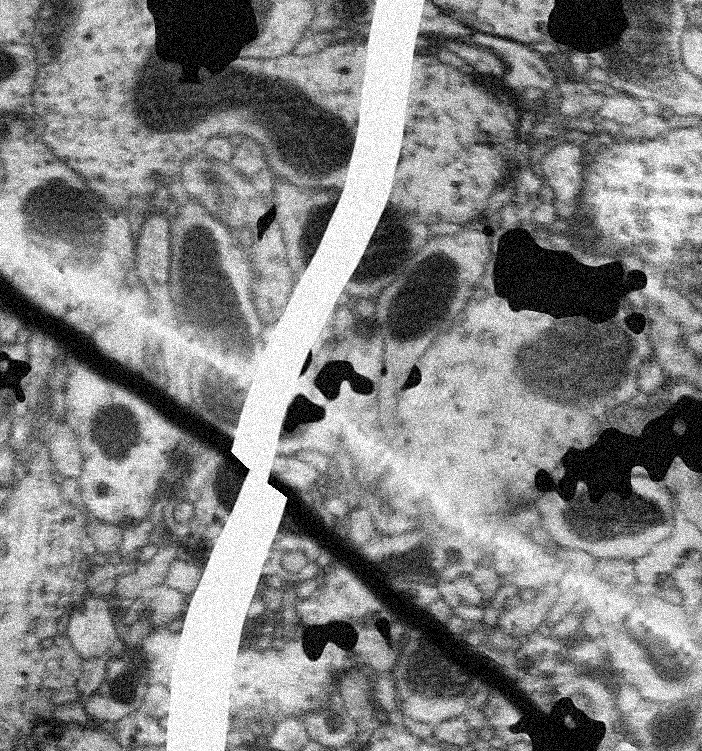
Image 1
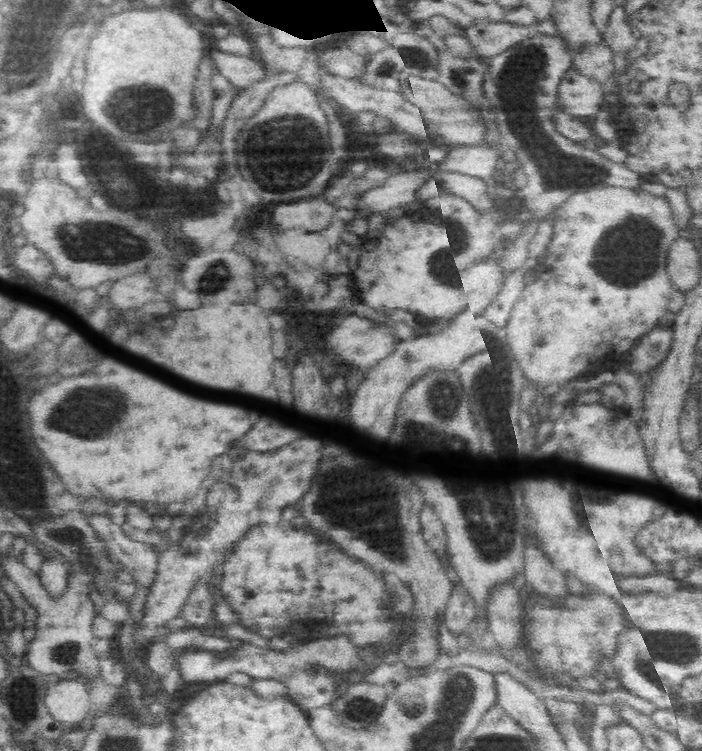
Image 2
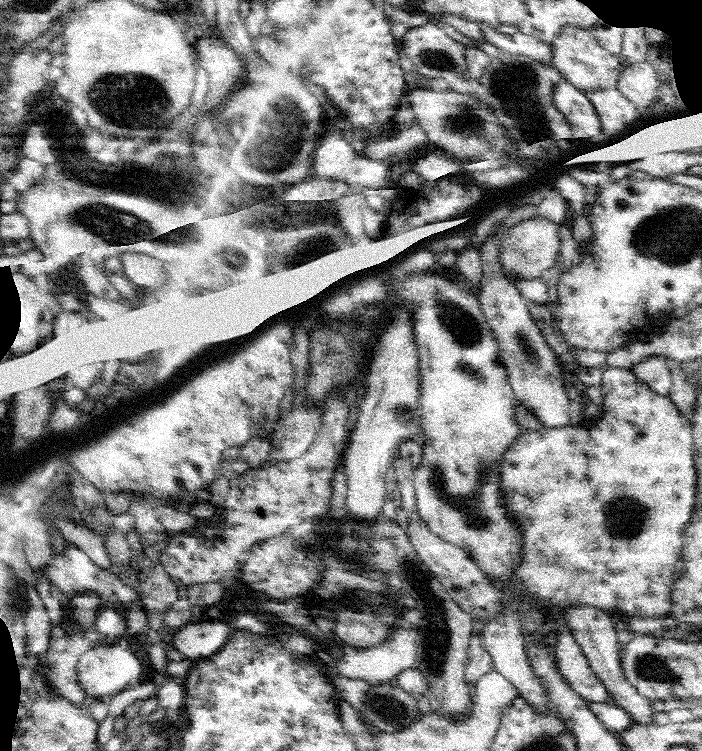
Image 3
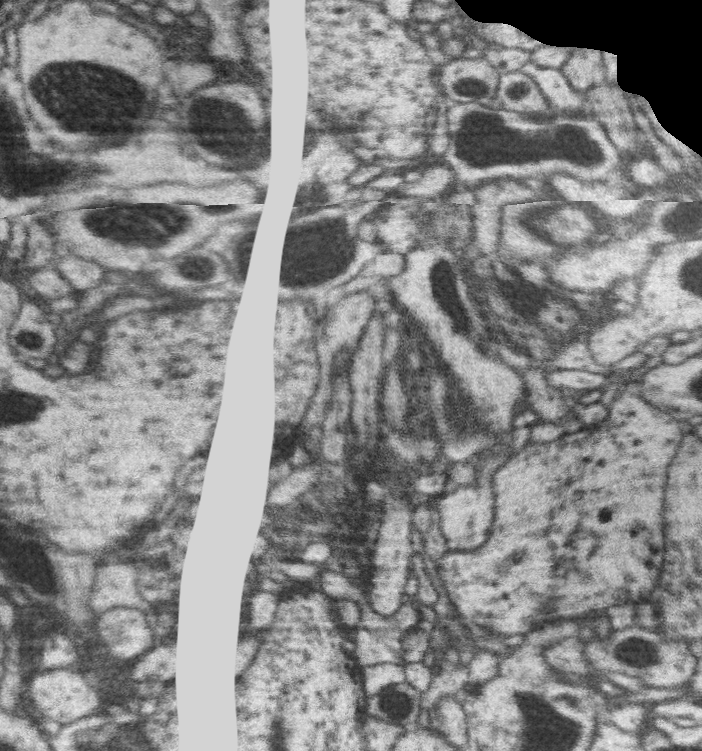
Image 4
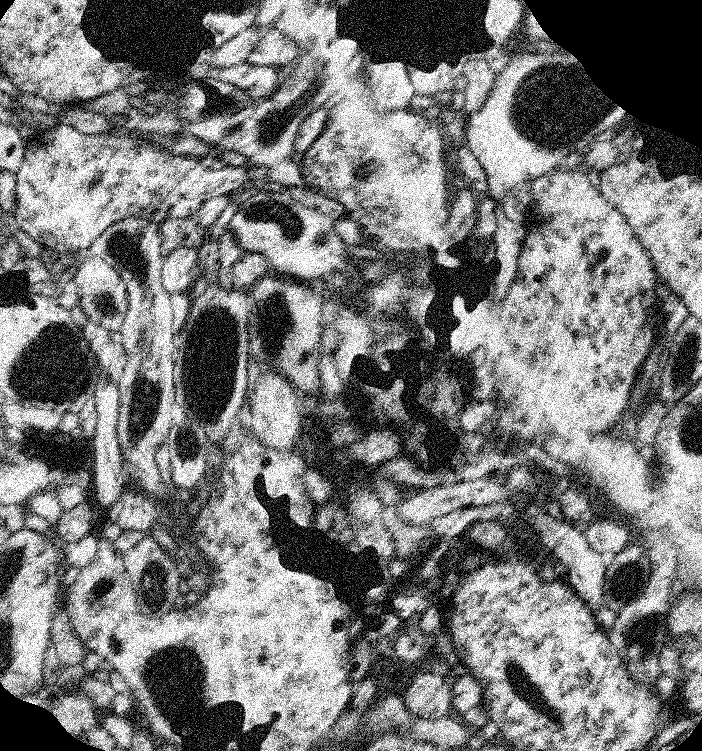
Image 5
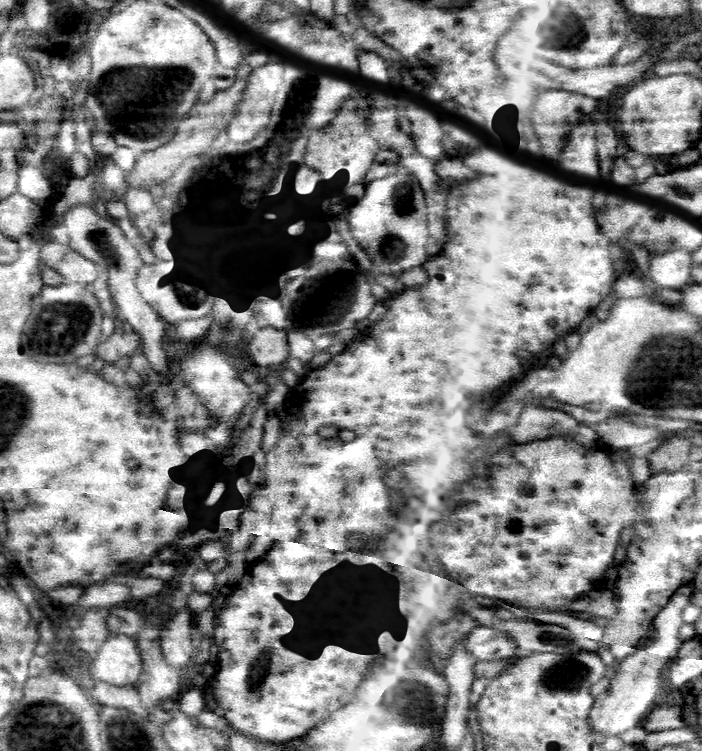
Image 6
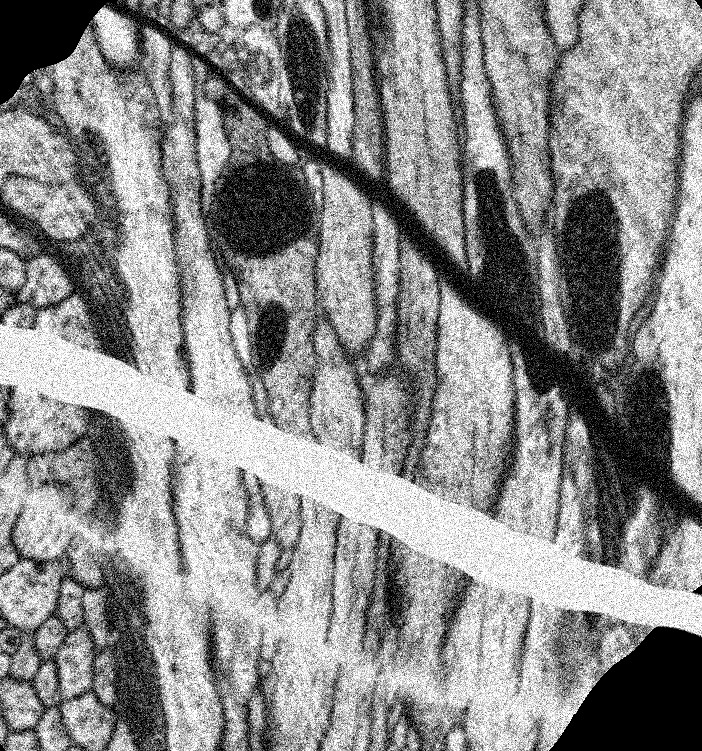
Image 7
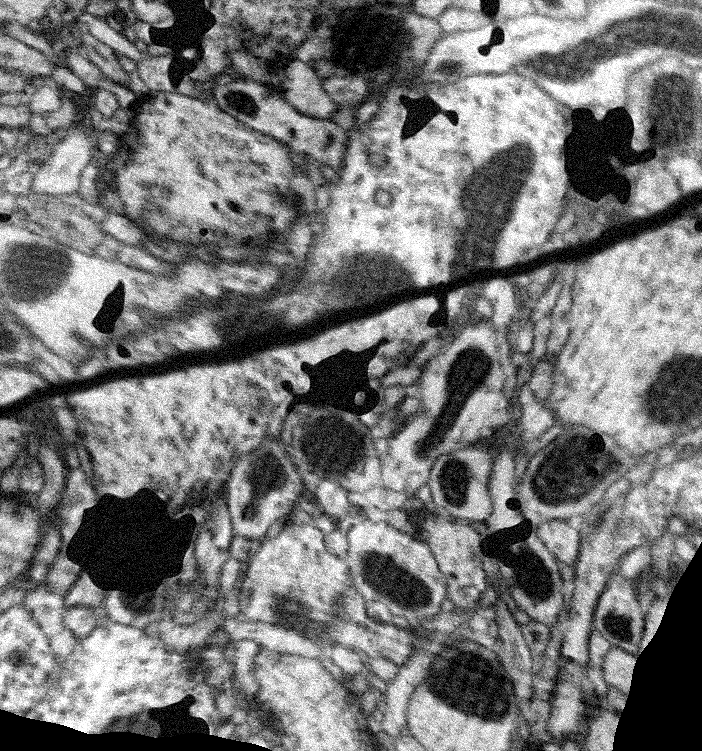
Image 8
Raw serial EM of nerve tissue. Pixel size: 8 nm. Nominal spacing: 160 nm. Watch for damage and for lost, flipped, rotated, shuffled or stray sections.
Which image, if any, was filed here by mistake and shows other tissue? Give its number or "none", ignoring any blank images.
7

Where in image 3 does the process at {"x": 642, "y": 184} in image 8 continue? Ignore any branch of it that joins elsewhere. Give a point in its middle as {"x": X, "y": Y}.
{"x": 103, "y": 672}

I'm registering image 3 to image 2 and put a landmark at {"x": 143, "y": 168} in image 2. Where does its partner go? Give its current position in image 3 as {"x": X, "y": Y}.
{"x": 123, "y": 150}

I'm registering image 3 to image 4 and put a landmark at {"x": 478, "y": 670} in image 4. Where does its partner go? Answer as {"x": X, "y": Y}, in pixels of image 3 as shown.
{"x": 489, "y": 684}

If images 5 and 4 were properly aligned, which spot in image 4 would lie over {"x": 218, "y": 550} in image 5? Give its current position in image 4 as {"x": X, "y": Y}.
{"x": 142, "y": 360}

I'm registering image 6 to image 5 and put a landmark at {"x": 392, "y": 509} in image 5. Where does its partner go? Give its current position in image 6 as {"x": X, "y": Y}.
{"x": 261, "y": 462}

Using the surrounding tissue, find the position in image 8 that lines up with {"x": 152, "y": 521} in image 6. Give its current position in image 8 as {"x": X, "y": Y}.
{"x": 595, "y": 274}

